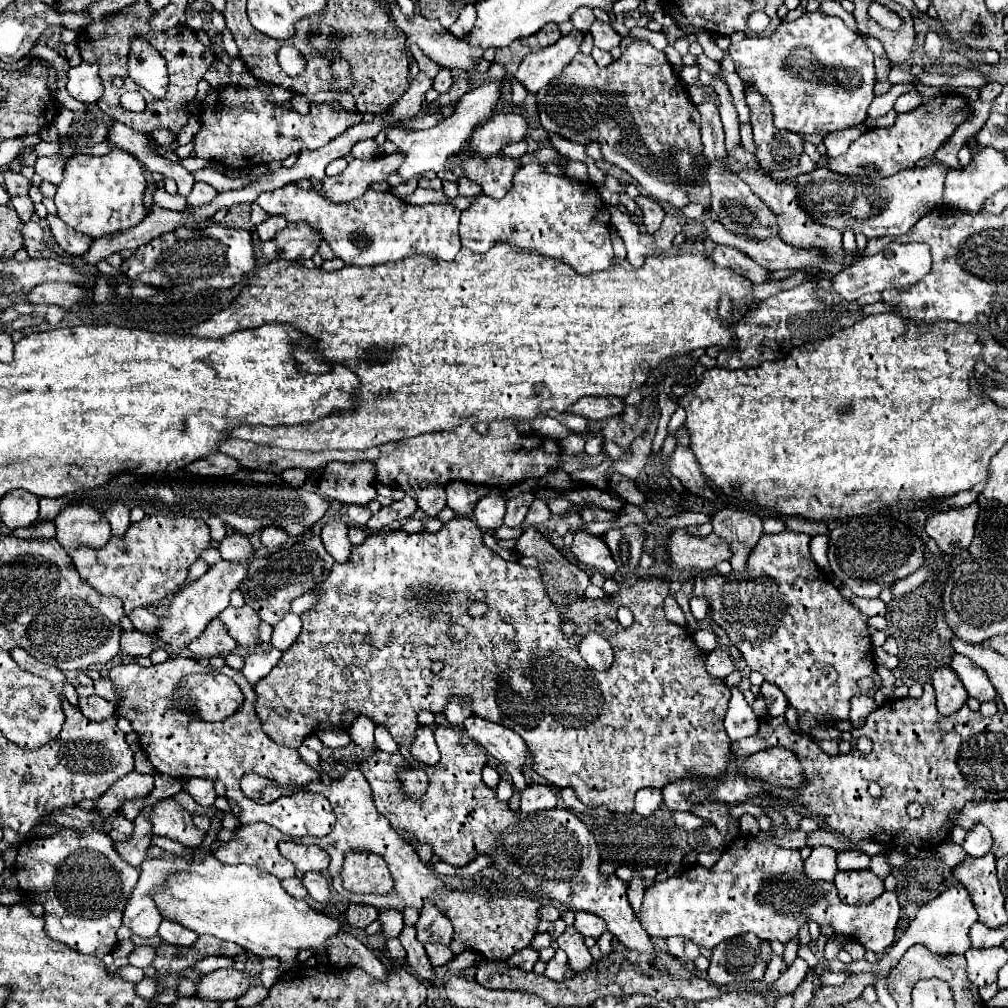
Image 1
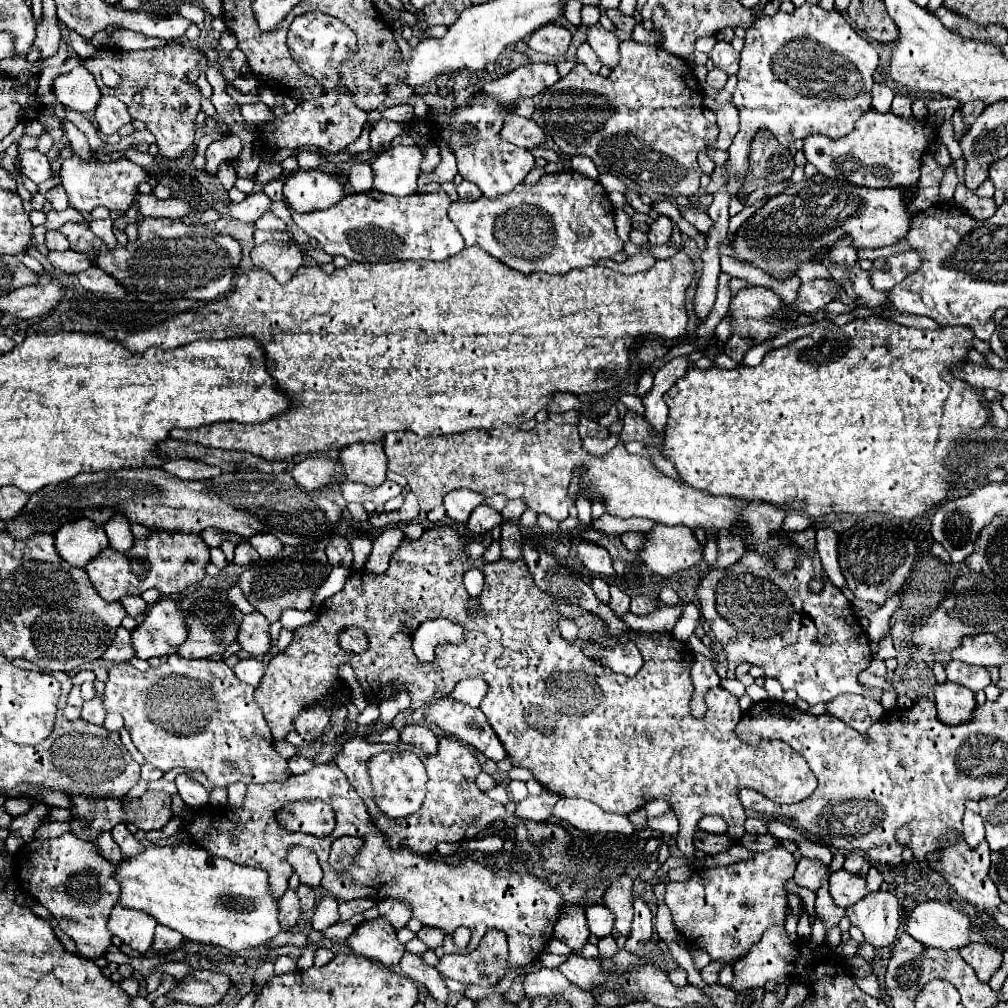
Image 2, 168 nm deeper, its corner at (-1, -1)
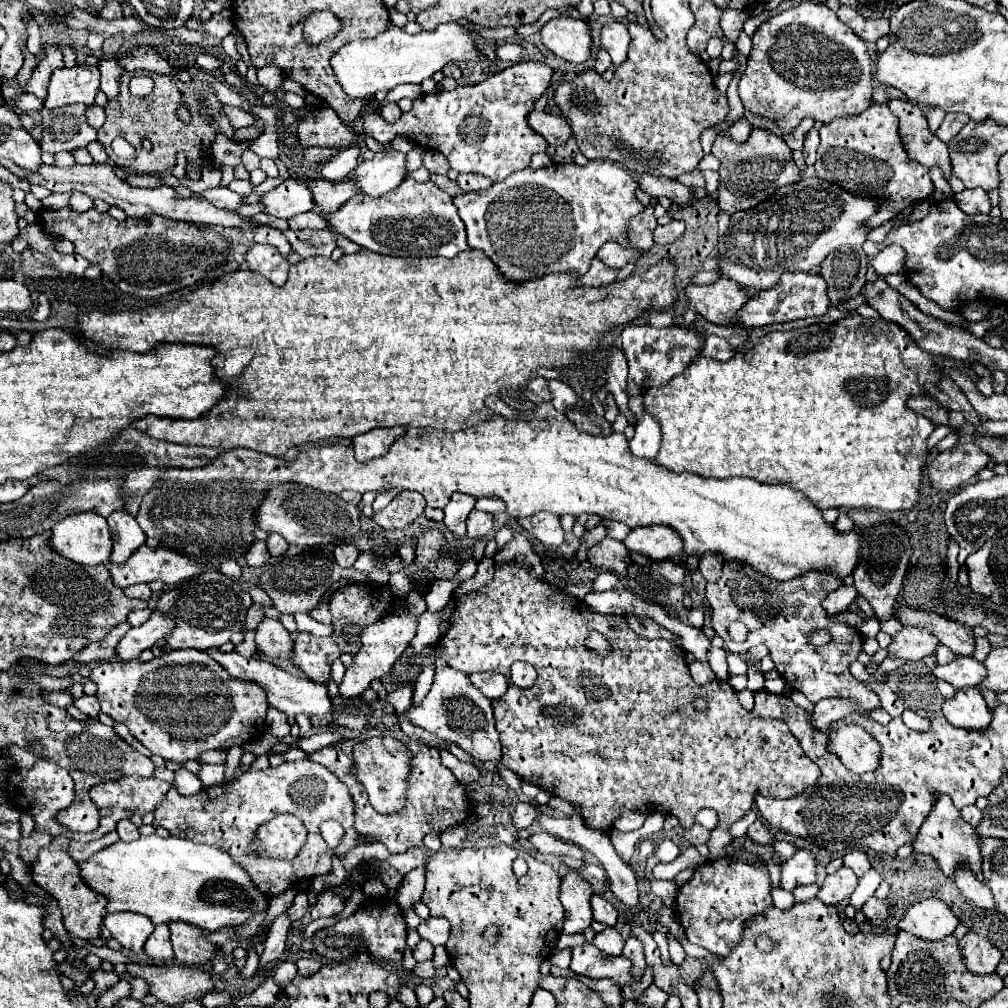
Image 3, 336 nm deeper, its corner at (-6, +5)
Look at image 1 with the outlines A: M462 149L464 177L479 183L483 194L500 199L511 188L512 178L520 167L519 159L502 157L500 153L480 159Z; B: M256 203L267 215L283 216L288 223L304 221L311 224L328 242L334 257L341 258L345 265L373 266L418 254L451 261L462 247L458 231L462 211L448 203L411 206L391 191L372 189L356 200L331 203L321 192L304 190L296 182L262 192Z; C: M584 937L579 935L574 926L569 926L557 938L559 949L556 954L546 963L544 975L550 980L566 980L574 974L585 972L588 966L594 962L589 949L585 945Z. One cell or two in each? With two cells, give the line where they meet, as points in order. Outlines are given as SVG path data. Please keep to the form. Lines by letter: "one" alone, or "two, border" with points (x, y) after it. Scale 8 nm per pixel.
A: one
B: one
C: two, border (559, 948), (567, 956), (567, 963), (574, 973)

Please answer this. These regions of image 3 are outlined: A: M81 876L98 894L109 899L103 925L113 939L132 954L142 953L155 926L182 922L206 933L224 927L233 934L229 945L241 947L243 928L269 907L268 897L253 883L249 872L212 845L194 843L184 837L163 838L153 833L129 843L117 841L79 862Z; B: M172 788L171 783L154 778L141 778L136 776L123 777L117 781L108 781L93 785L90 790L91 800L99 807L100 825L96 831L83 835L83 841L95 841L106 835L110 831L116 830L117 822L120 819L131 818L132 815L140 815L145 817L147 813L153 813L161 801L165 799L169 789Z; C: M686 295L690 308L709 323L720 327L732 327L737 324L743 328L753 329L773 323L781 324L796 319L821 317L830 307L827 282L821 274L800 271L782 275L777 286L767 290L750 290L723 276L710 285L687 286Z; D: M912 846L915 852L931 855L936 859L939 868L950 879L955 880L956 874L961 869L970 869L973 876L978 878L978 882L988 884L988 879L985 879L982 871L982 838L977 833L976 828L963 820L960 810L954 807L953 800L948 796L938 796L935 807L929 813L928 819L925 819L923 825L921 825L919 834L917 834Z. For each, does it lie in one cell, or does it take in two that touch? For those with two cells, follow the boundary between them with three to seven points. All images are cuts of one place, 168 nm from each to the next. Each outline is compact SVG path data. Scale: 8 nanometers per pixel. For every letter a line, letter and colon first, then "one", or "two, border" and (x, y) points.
A: two, border (106, 914), (118, 911), (140, 912), (155, 925)
B: one
C: two, border (757, 291), (736, 312), (736, 323)
D: one

